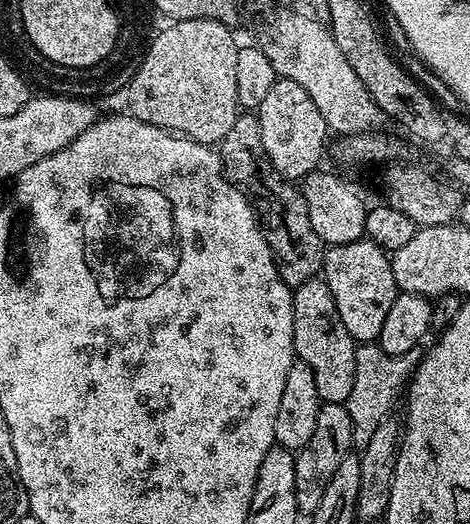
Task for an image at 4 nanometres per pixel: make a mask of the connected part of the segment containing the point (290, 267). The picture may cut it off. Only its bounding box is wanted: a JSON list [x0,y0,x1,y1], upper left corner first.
[218,113,325,289]

